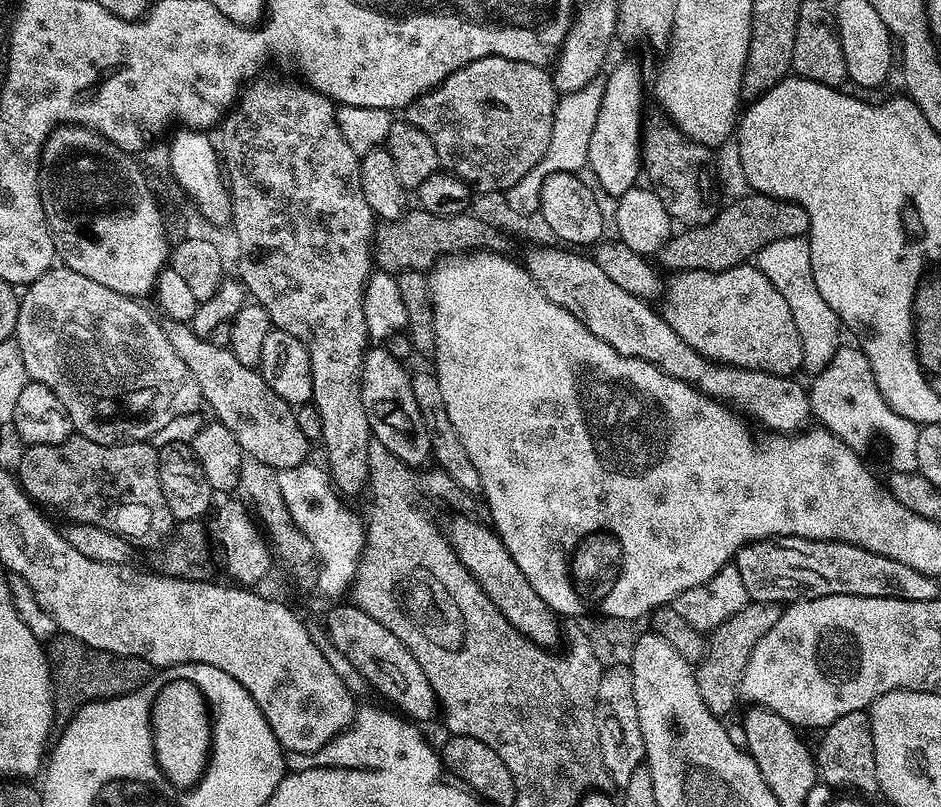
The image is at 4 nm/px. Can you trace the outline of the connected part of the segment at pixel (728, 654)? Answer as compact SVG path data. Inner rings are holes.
M749 602L745 608L738 610L738 614L726 618L722 626L707 633L704 656L700 659L700 663L695 665L696 681L698 682L698 694L702 694L702 702L706 702L706 706L715 716L727 717L727 712L735 706L736 700L738 701L740 678L744 673L746 662L754 646L758 646L758 642L762 642L770 626L778 622L781 611L779 604Z

